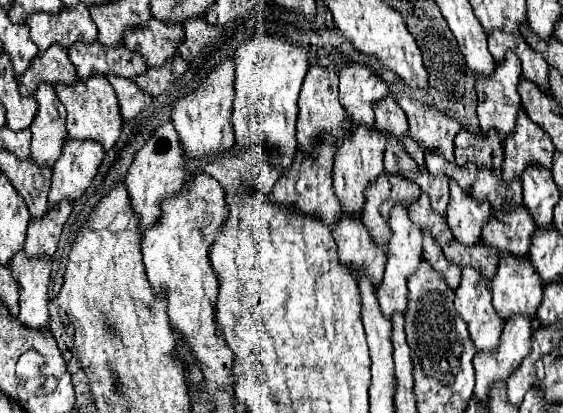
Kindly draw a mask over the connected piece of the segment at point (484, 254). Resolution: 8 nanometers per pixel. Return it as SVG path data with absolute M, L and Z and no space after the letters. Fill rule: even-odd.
M455 238L443 246L443 252L447 256L449 262L455 262L459 266L473 266L473 268L481 268L487 276L487 280L491 282L497 270L497 252L493 248L489 248L487 244L483 244L481 240L473 246L463 246L461 242L457 242Z

